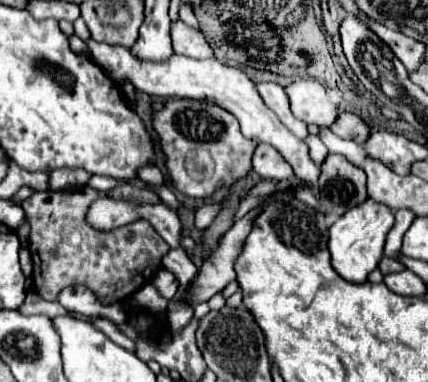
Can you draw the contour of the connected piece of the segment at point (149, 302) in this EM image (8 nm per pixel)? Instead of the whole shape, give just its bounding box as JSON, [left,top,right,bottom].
[133,284,167,312]

